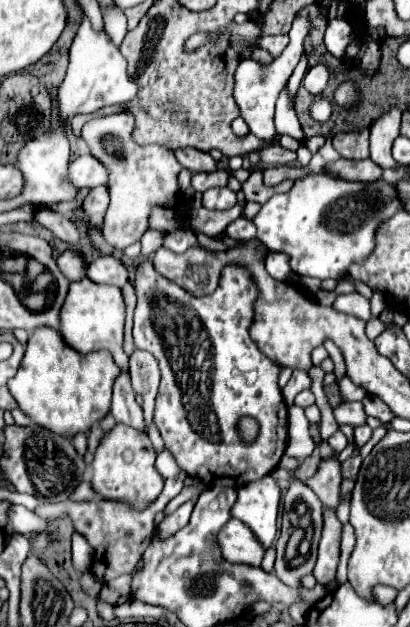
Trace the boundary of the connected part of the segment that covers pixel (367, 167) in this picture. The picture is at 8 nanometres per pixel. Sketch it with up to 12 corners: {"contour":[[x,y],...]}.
{"contour":[[340,158],[326,170],[344,180],[374,182],[382,168],[370,158]]}

